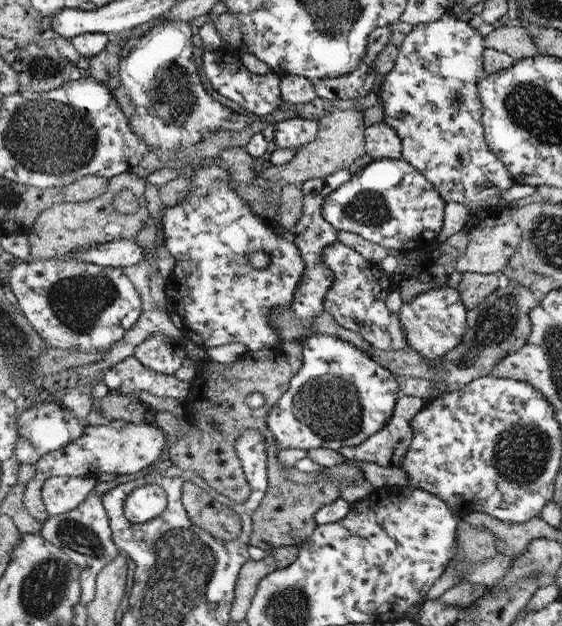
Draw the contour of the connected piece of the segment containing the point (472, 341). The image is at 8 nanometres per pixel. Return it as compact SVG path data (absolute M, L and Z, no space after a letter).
M510 282L504 290L496 289L489 294L478 306L468 310L468 332L465 340L455 349L445 354L441 363L433 366L433 362L426 357L421 357L414 349L404 350L380 350L374 348L370 343L364 341L360 335L342 328L328 311L322 311L313 320L310 332L301 321L301 318L293 309L284 309L283 311L271 312L271 324L278 330L280 341L284 342L303 342L304 340L318 334L336 335L340 339L346 339L346 342L353 344L360 350L364 350L378 363L393 371L397 376L412 376L414 378L423 378L428 380L441 380L445 382L446 390L452 392L460 390L469 382L476 381L477 378L485 377L491 374L496 366L504 357L510 353L521 349L529 341L530 334L533 332L532 320L529 318L529 312L541 301L533 295L532 290L528 290L519 282Z

